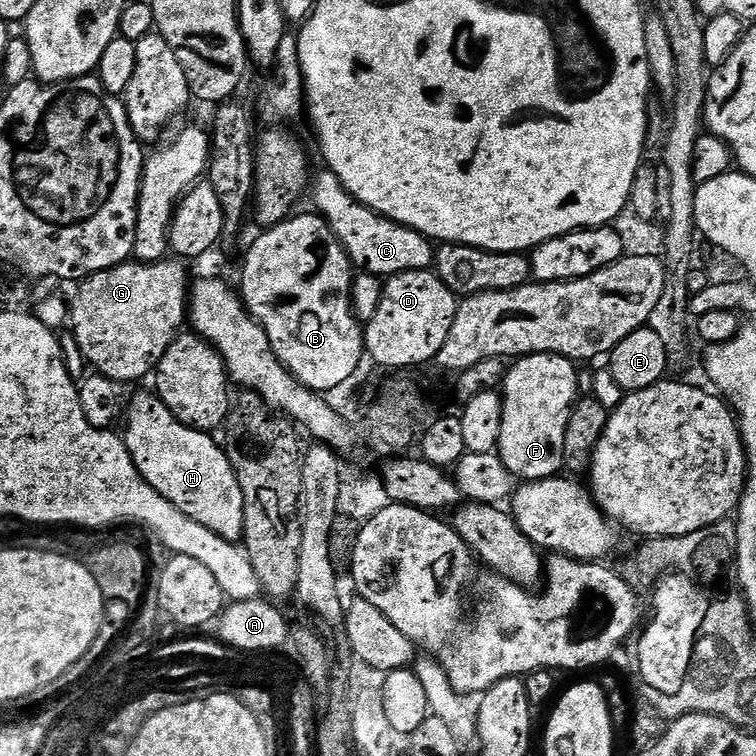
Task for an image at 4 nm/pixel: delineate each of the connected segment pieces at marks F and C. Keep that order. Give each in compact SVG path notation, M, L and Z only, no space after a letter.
M522 356L504 373L502 430L498 455L517 481L549 480L564 468L563 442L572 407L578 400L578 368L564 356Z
M321 170L317 176L315 173L310 184L310 200L311 196L316 203L315 211L323 216L353 265L360 272L387 278L403 272L422 272L433 267L433 241L412 228L395 224L392 220L379 216L372 208L357 202L334 173L327 170Z

